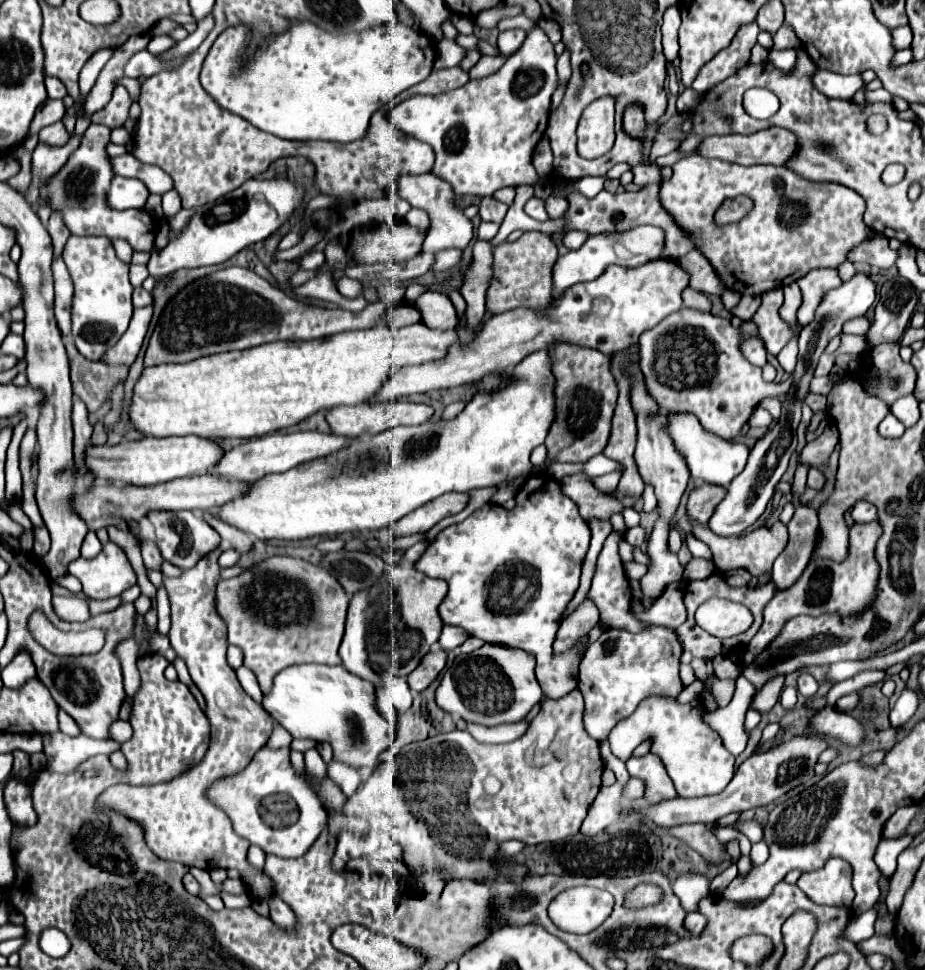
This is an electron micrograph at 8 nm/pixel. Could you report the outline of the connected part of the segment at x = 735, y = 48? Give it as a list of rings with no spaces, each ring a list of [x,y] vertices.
[[[756,23],[740,27],[732,45],[726,47],[724,51],[720,51],[712,61],[708,61],[708,65],[704,65],[704,69],[700,69],[700,73],[696,75],[696,81],[692,81],[690,89],[694,89],[696,93],[702,95],[702,93],[710,91],[714,85],[718,85],[720,81],[724,81],[726,77],[734,75],[738,69],[742,69],[750,61],[750,51],[756,45],[756,35],[758,35]]]

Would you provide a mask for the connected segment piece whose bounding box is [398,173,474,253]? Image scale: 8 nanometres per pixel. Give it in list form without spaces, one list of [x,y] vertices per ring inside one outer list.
[[[424,173],[424,175],[402,175],[398,179],[398,197],[408,201],[410,207],[424,209],[430,217],[430,231],[424,239],[422,251],[426,253],[436,253],[442,249],[464,249],[472,235],[474,227],[472,221],[464,215],[464,211],[456,205],[456,193],[452,193],[452,187],[448,187],[448,181],[436,177],[434,173]]]

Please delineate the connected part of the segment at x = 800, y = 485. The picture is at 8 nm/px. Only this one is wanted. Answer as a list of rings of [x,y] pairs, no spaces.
[[[798,463],[798,465],[796,465],[796,473],[794,473],[794,483],[792,483],[792,491],[798,493],[798,495],[804,491],[806,473],[808,473],[808,469],[806,469],[802,463]]]

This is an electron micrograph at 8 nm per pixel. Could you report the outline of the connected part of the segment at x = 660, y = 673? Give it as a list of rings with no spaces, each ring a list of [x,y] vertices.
[[[648,623],[640,633],[608,629],[590,643],[580,663],[578,689],[584,695],[584,727],[590,737],[604,741],[612,727],[632,715],[638,703],[650,695],[676,697],[682,691],[678,677],[682,645],[676,633],[662,625]]]

